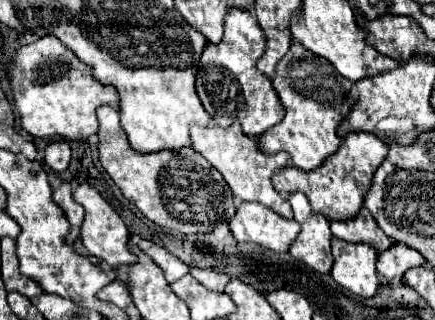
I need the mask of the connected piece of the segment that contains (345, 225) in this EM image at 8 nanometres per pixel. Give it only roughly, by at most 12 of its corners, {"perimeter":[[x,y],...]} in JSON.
{"perimeter":[[363,210],[359,218],[331,222],[335,238],[363,242],[385,252],[393,242],[375,218]]}

